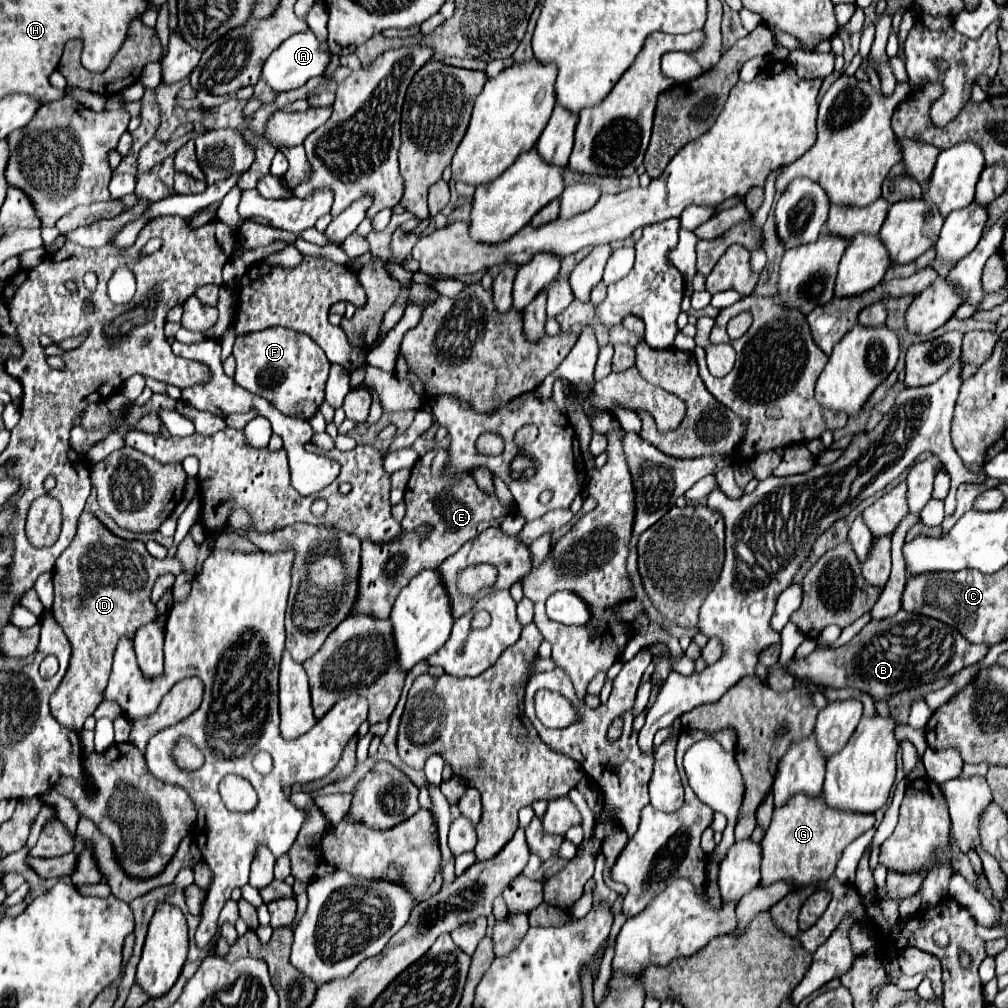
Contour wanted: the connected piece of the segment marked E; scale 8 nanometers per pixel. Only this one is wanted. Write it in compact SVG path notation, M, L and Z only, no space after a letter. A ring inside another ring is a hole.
M432 448L412 468L412 476L406 488L406 514L402 520L402 536L390 540L390 544L374 544L372 540L362 542L362 568L360 568L360 598L352 614L364 612L374 618L388 618L398 592L422 570L436 568L458 552L458 548L484 532L486 528L498 528L504 518L512 512L512 506L504 506L496 494L486 494L478 488L472 474L462 474L460 480L450 482L444 476L448 466L448 450ZM418 526L432 526L426 536L416 532Z

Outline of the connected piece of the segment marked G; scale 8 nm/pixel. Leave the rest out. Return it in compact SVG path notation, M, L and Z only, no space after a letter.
M792 796L782 808L776 808L772 822L762 840L762 886L778 880L790 880L798 886L808 886L816 880L826 880L834 874L842 850L860 834L874 826L874 814L834 812L822 804L822 796Z

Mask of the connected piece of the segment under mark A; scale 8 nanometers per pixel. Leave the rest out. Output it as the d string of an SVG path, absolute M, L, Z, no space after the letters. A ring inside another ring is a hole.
M306 30L306 32L298 32L294 36L290 36L288 40L284 40L282 46L278 46L266 60L264 64L264 72L262 72L262 78L268 82L268 86L272 86L274 90L278 92L288 92L288 90L294 90L294 88L300 88L304 86L310 78L316 78L316 76L322 76L324 70L328 68L330 64L330 48L326 42L318 40L314 36L312 30Z

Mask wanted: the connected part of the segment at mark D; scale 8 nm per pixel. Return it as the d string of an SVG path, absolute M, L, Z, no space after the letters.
M82 512L78 520L78 532L72 540L72 544L60 554L54 566L54 606L52 616L62 626L64 634L70 640L72 646L72 658L70 666L66 670L66 676L62 678L58 690L50 696L50 714L64 726L72 728L74 732L80 732L84 726L84 720L94 714L98 704L104 700L104 690L108 684L110 668L112 668L112 656L116 650L116 644L122 636L134 636L134 632L158 618L156 604L150 600L152 586L158 576L172 574L178 576L182 572L182 562L176 556L166 556L164 560L154 560L146 552L146 546L138 540L128 542L118 536L114 536L94 514Z

